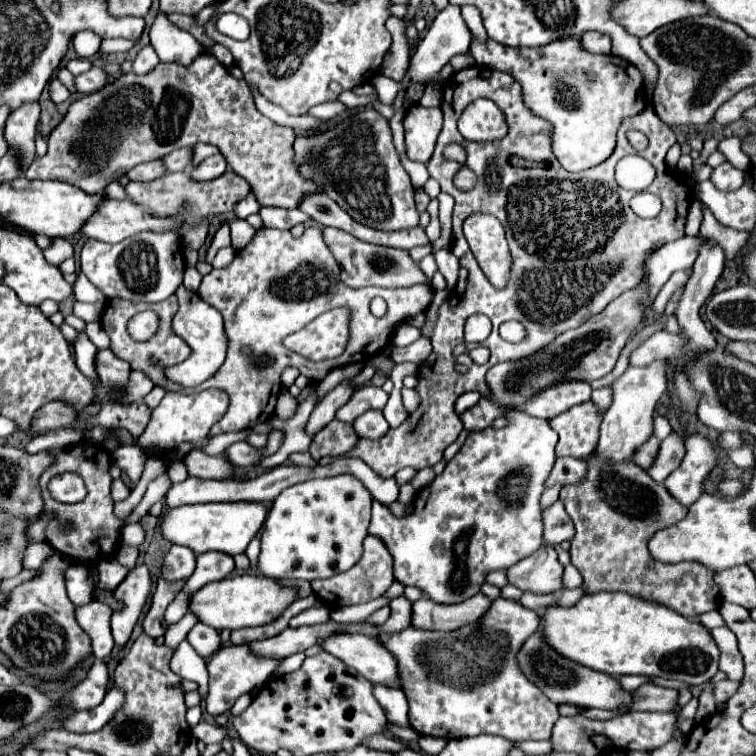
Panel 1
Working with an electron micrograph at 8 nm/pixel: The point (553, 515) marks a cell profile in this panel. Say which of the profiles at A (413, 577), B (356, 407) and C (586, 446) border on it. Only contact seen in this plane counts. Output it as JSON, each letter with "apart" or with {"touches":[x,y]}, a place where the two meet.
{"A":{"touches":[542,525]},"B":"apart","C":"apart"}

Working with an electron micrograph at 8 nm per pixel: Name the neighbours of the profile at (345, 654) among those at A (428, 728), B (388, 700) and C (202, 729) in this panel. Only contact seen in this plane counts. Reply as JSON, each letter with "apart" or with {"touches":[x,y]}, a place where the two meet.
{"A":{"touches":[395,659]},"B":{"touches":[388,686]},"C":"apart"}

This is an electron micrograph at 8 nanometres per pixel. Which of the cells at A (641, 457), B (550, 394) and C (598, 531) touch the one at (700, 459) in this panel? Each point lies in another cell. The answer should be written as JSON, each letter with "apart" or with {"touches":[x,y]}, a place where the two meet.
{"A":"apart","B":"apart","C":{"touches":[673,496]}}

